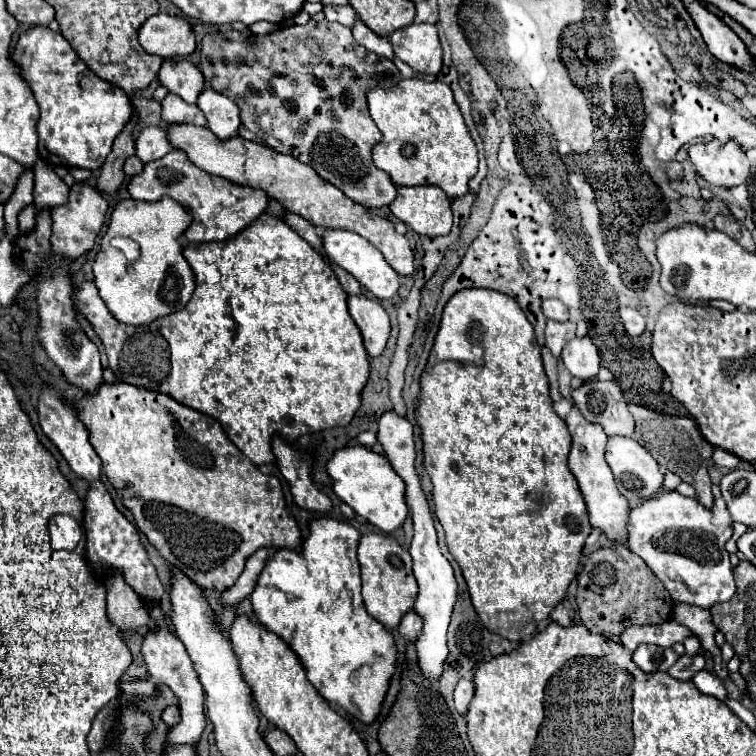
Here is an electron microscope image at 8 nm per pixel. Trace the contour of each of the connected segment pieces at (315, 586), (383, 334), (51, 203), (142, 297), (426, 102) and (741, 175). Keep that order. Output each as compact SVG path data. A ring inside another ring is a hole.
M318 518L310 524L310 534L302 544L302 552L278 550L266 560L260 572L258 584L250 594L252 608L258 624L282 638L302 662L308 682L322 694L330 704L344 708L350 716L360 722L372 724L382 708L384 696L390 686L390 678L396 670L398 650L392 634L374 620L360 596L360 564L356 558L356 548L360 542L360 532L346 522L332 518Z
M364 294L348 296L348 310L364 336L364 346L368 354L380 356L390 336L390 318L386 310L380 306L378 300L372 300Z
M36 160L32 166L34 172L34 206L36 212L54 208L68 200L68 186L44 160Z
M162 198L156 202L138 202L138 200L120 200L112 212L108 230L102 238L100 252L94 260L94 284L100 298L108 306L110 314L122 324L150 324L156 318L168 316L176 310L182 310L194 288L194 274L182 256L180 236L190 226L192 216L172 198ZM122 236L132 238L140 246L140 256L134 262L126 262L120 250L112 248L110 240Z
M408 78L400 80L394 88L372 88L366 92L366 98L370 116L382 134L382 140L372 148L372 162L376 168L384 170L396 186L432 184L440 186L450 198L458 198L468 192L468 182L478 172L478 152L448 84Z
M734 140L694 144L688 148L688 156L696 166L696 172L712 186L734 188L748 184L752 178L752 164Z

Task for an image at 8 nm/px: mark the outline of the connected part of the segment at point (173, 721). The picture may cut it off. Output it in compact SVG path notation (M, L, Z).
M166 706L162 712L162 720L168 726L176 726L180 722L180 708L178 706Z

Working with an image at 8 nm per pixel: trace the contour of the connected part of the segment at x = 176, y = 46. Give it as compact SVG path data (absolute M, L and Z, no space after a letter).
M160 12L142 24L140 44L148 54L180 58L196 50L196 36L186 18Z

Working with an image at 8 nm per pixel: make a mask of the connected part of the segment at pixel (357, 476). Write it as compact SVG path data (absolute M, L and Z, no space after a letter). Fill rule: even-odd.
M364 446L340 448L326 464L326 470L332 478L334 494L342 502L352 506L356 514L378 526L382 532L392 532L402 526L408 516L408 506L404 500L404 482L382 454L376 454Z

